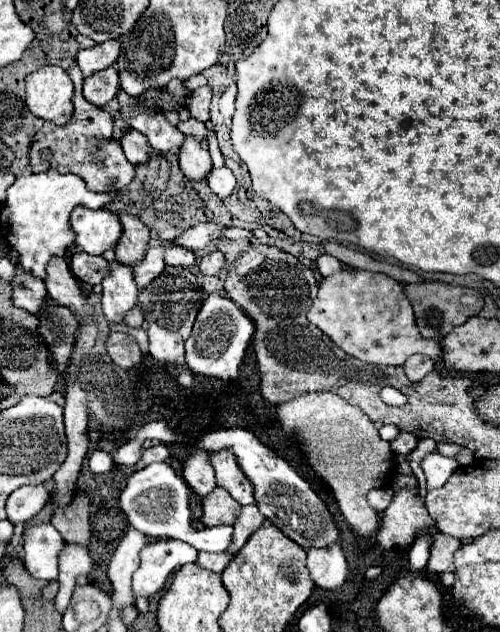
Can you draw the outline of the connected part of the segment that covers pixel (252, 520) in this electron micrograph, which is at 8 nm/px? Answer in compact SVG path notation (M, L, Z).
M246 505L246 507L242 507L240 517L238 517L236 523L234 523L232 543L230 543L230 547L226 549L226 551L230 553L230 557L234 557L234 555L242 549L242 545L248 541L248 537L250 537L256 529L260 529L262 525L264 525L264 515L258 511L256 505Z

